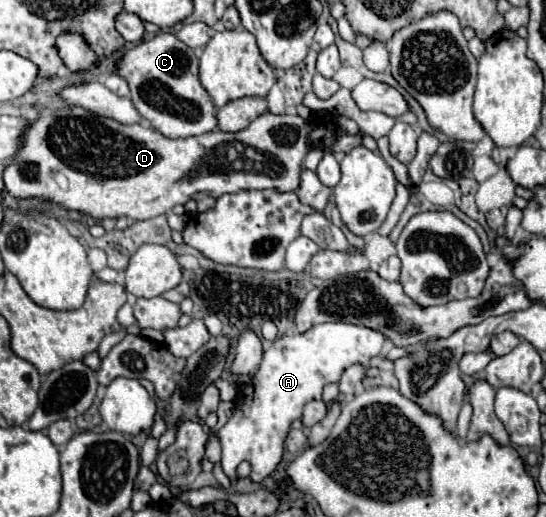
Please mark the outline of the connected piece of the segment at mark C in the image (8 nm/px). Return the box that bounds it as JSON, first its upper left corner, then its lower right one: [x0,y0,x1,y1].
[119,33,215,137]

